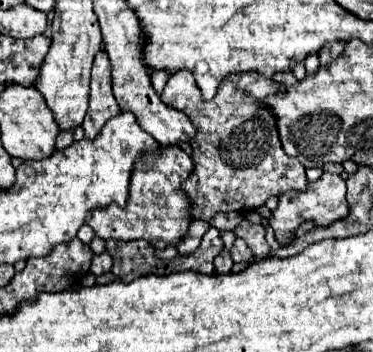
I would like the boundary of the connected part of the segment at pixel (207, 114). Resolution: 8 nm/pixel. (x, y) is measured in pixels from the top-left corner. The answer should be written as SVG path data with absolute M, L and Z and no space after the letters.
M188 70L170 76L160 96L162 102L190 116L196 126L196 136L190 140L194 170L182 184L182 190L190 196L192 220L208 222L216 212L250 212L262 206L270 196L280 196L288 190L306 190L308 178L304 166L296 158L286 156L274 116L264 106L256 104L258 98L266 98L282 88L282 84L270 78L246 72L226 78L226 82L218 86L218 94L210 102L204 102Z

